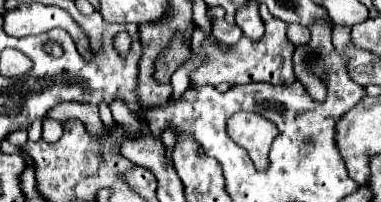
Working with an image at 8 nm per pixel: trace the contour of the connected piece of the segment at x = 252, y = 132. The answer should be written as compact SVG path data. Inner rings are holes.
M240 111L228 121L230 137L248 151L256 169L266 171L270 167L268 151L272 141L278 137L278 129L258 113Z

